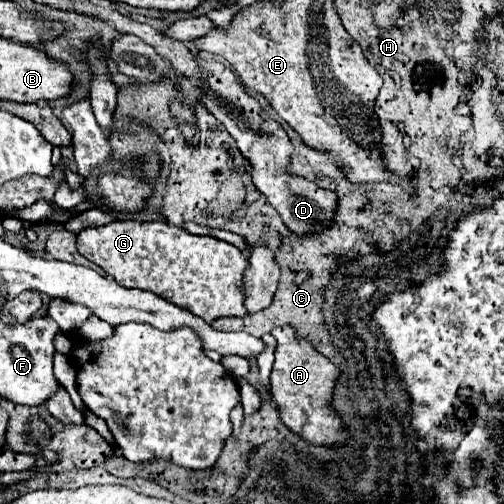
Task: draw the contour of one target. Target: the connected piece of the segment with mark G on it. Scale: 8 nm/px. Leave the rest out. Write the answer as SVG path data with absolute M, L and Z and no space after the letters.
M112 222L106 226L88 226L78 234L78 252L86 256L90 262L98 264L106 274L110 274L124 288L140 288L154 292L166 302L180 306L196 316L200 316L206 324L212 324L216 318L224 316L246 316L248 310L244 306L244 270L250 266L244 254L214 236L194 236L178 226L164 226L164 222Z

